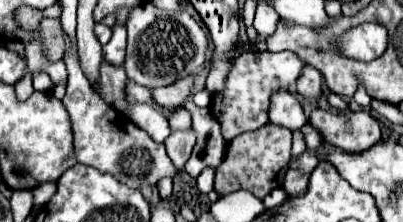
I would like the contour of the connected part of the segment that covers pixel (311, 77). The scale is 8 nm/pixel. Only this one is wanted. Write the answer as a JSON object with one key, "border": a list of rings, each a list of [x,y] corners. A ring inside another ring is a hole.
{"border":[[[305,66],[303,76],[299,76],[299,82],[297,82],[297,92],[303,94],[305,98],[319,98],[319,94],[321,94],[321,74],[319,74],[319,70]]]}

